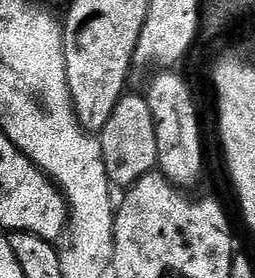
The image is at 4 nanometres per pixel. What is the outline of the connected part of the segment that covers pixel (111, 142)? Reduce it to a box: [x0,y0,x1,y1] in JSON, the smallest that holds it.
[99,94,159,190]

